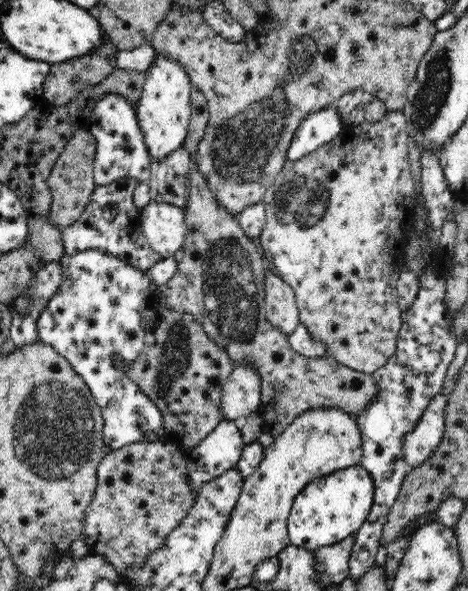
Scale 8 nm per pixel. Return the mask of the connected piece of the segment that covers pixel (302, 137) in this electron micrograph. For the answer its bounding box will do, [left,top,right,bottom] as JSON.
[287,107,344,161]

